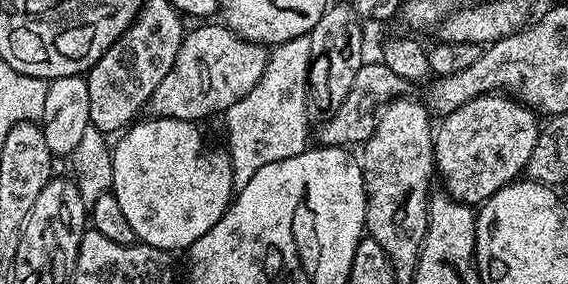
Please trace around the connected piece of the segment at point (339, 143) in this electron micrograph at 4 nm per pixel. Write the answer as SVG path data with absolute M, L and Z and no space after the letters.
M366 62L361 65L359 74L355 74L355 82L351 82L351 91L343 98L343 106L335 110L335 114L324 117L320 121L321 129L316 129L315 140L318 145L326 148L345 148L349 144L364 145L377 127L377 118L382 108L390 100L400 97L407 88L407 81L396 76L392 70L380 62Z

